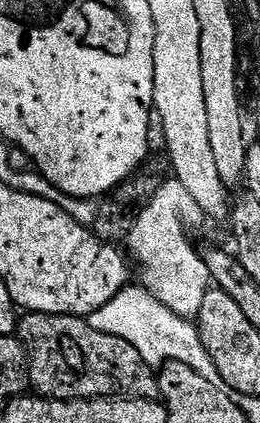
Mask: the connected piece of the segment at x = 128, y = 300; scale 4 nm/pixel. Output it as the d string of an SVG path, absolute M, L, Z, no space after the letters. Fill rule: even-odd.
M139 284L125 286L107 304L89 314L86 321L91 324L91 328L107 335L118 336L119 339L126 340L127 344L134 345L143 356L143 360L147 360L151 367L160 368L168 362L186 364L206 377L211 384L222 385L219 370L208 355L196 325L190 319L171 312L157 297Z

